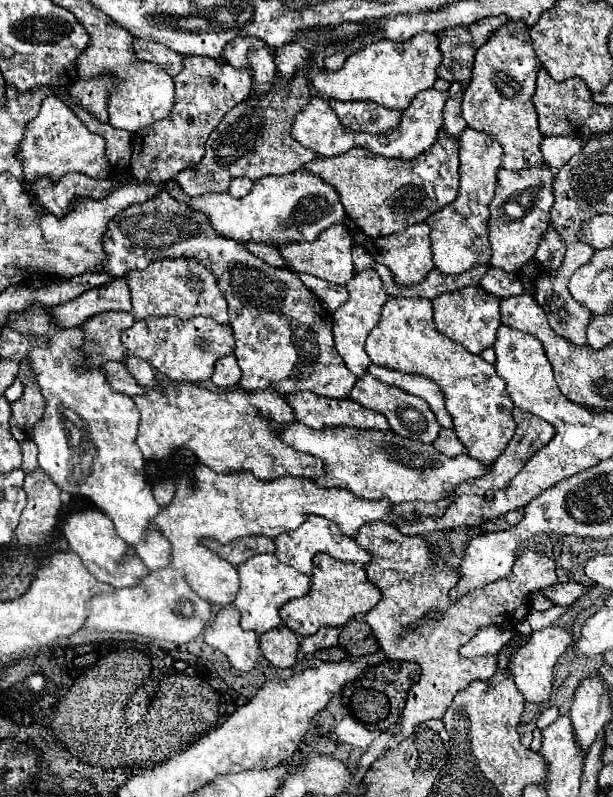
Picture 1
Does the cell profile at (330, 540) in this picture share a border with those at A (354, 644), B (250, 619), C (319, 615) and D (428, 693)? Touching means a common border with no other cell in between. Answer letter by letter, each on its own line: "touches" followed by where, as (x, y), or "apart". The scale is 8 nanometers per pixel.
A: apart
B: touches (291, 565)
C: touches (334, 559)
D: touches (366, 549)

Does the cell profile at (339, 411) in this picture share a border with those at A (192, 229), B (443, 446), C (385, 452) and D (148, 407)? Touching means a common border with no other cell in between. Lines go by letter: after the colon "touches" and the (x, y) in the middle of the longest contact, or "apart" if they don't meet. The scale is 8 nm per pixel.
A: touches (317, 394)
B: apart
C: touches (341, 426)
D: touches (291, 406)

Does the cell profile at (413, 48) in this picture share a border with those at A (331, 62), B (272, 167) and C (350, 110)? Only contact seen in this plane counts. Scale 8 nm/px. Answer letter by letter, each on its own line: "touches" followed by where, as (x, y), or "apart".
A: touches (337, 69)
B: touches (294, 76)
C: touches (366, 100)

